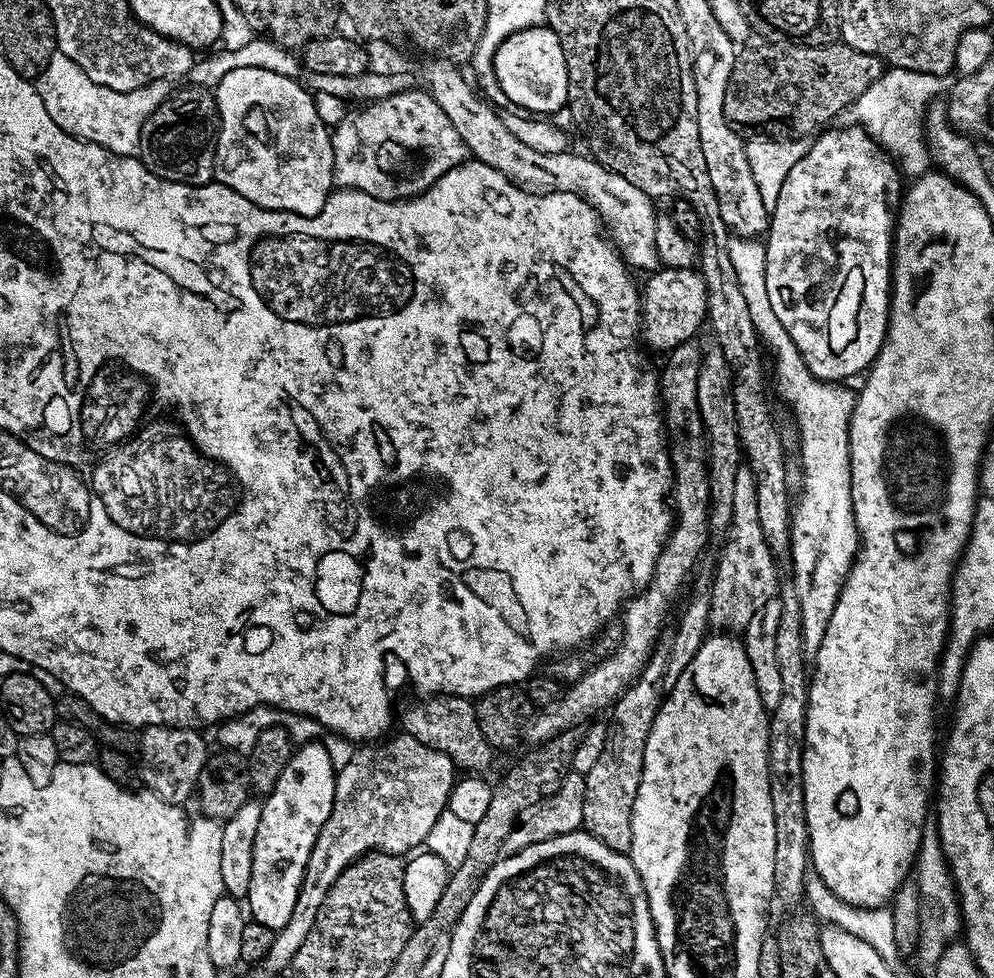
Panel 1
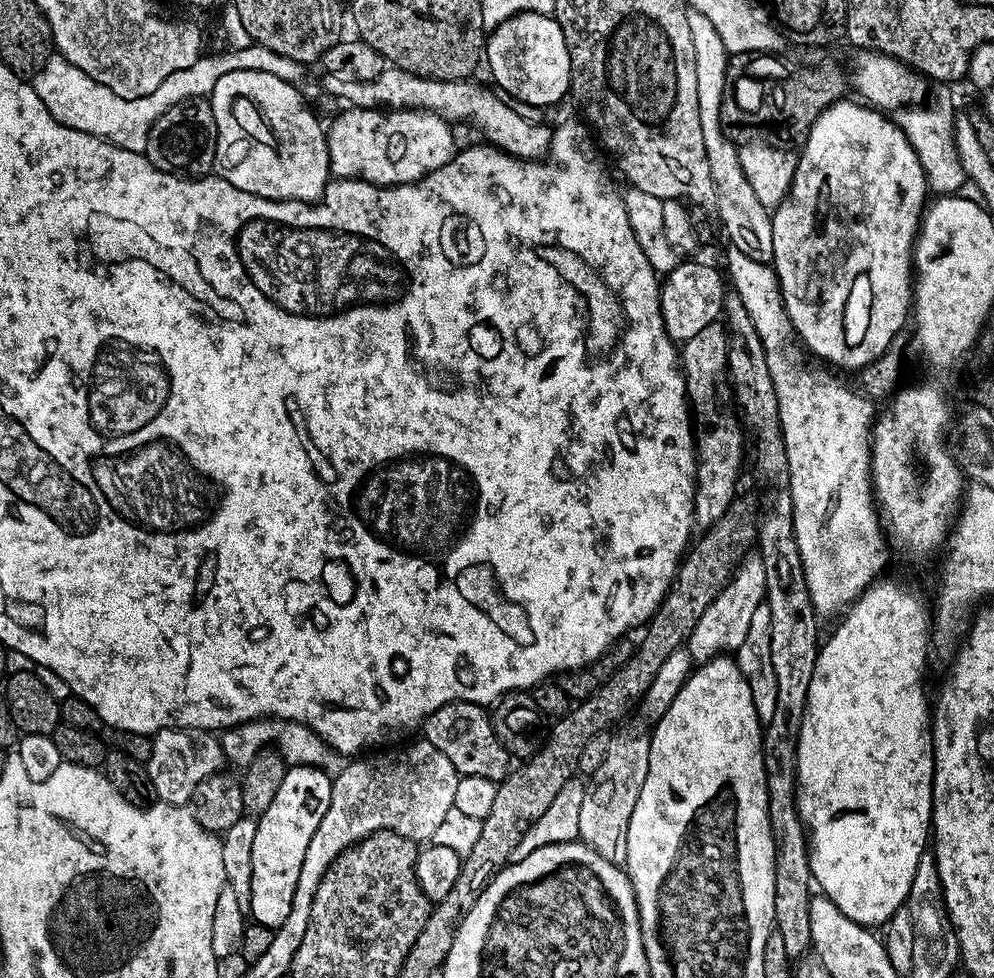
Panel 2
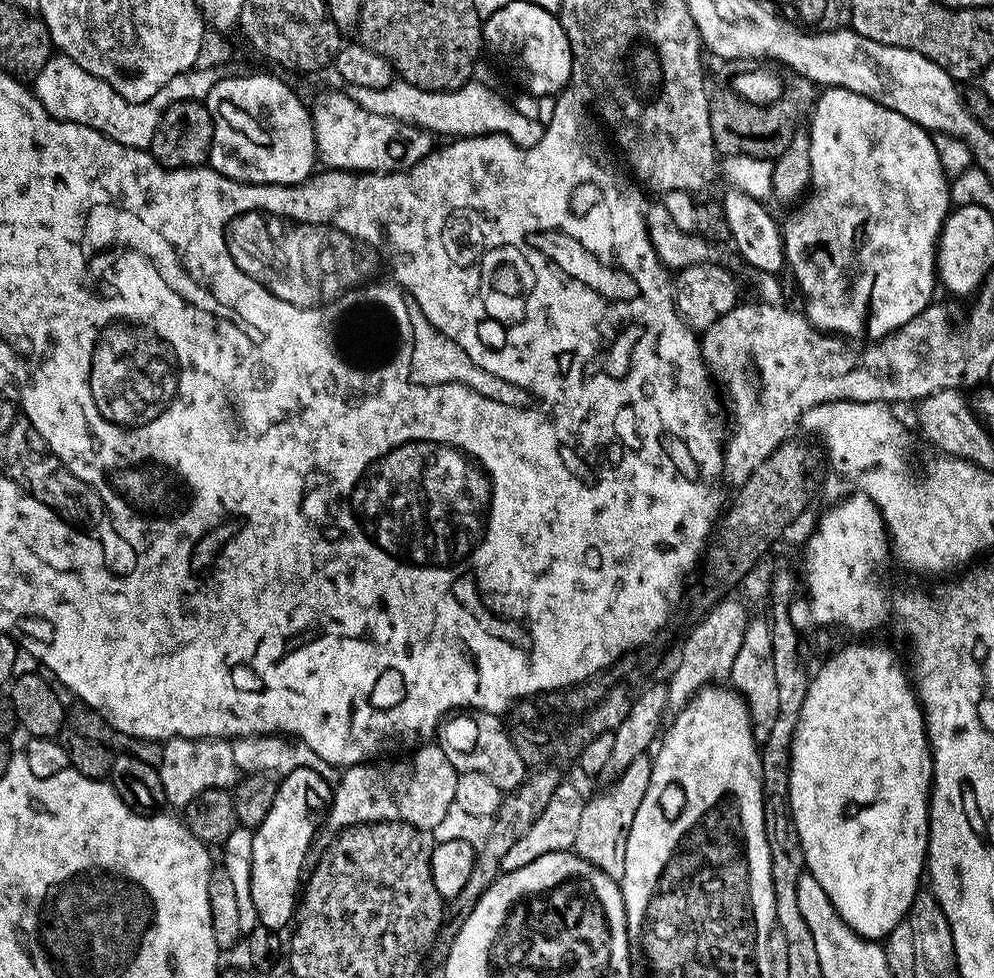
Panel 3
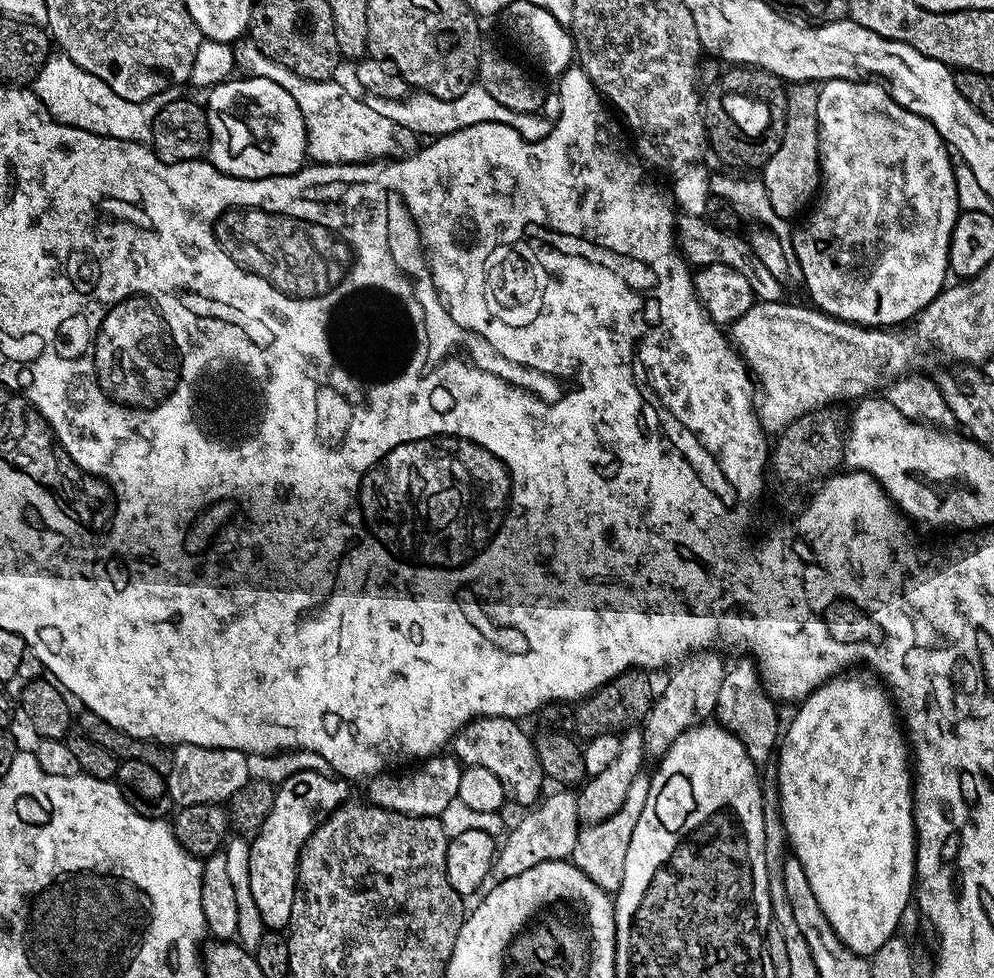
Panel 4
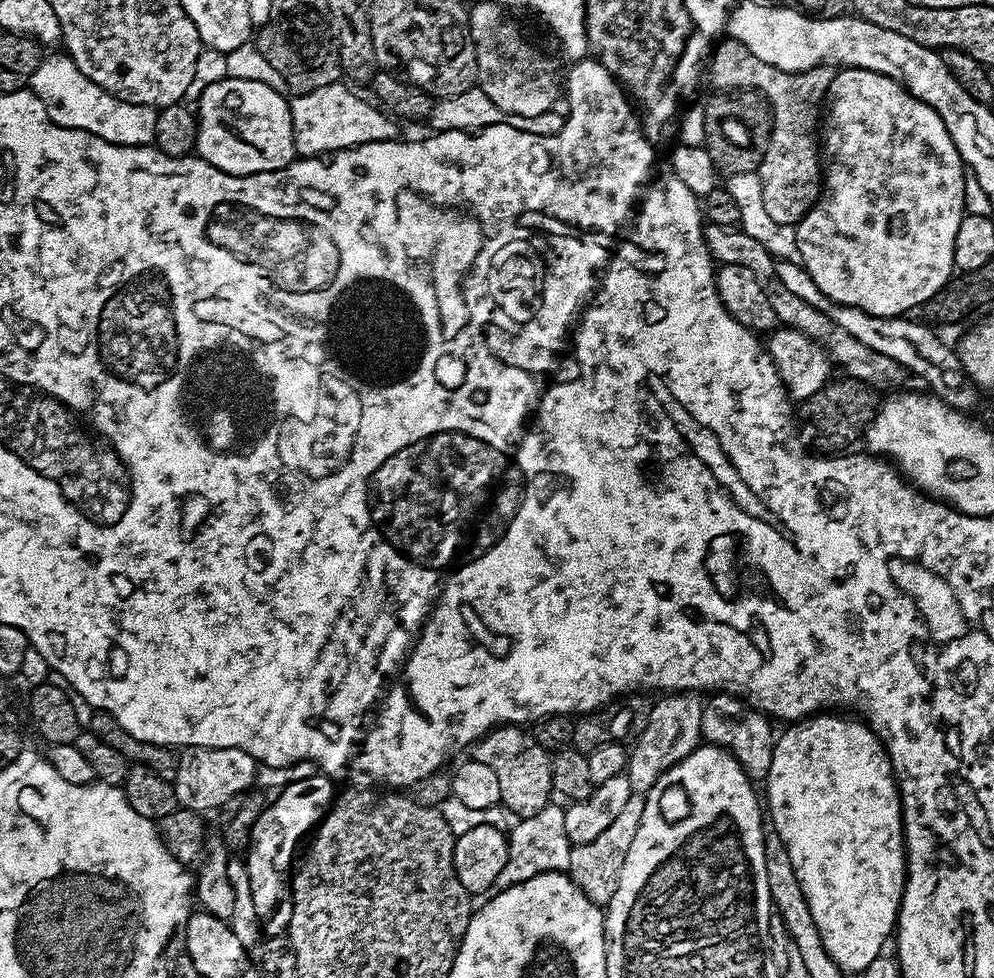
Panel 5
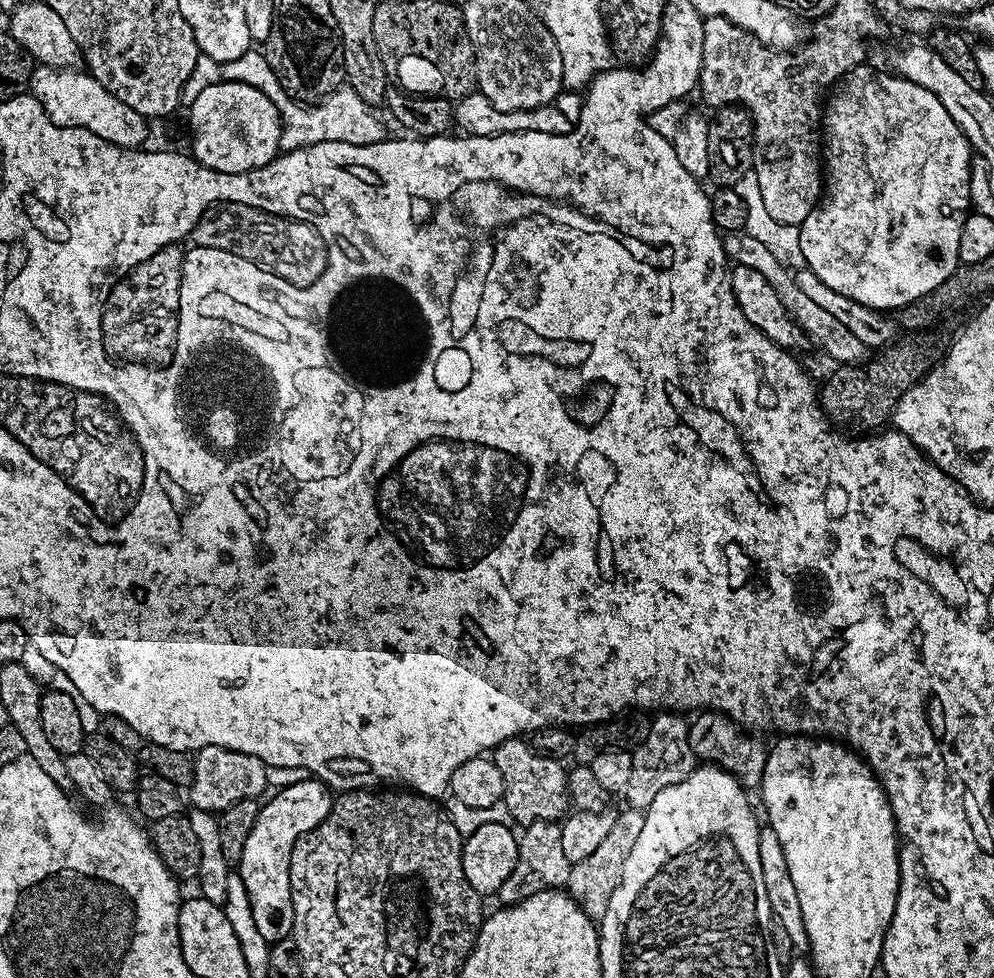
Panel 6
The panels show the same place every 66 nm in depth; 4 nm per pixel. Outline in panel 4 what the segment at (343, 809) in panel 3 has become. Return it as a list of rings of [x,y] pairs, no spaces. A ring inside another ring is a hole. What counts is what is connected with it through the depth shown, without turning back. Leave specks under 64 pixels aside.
[[[433,754],[409,768],[412,768],[409,772],[392,770],[387,774],[371,777],[366,784],[367,799],[380,808],[401,812],[407,816],[440,817],[446,806],[456,800],[458,778],[462,771],[460,761],[451,754]]]

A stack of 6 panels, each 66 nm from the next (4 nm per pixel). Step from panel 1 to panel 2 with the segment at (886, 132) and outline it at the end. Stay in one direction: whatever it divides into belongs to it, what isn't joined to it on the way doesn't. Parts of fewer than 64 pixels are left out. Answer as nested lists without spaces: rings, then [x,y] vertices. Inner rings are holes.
[[[940,84],[935,88],[937,89],[933,94],[931,91],[927,101],[928,106],[909,105],[906,108],[899,108],[893,113],[892,118],[919,153],[919,160],[928,178],[929,189],[940,196],[953,195],[968,180],[956,150],[954,125],[958,113],[954,106],[954,96],[949,89],[951,87]]]

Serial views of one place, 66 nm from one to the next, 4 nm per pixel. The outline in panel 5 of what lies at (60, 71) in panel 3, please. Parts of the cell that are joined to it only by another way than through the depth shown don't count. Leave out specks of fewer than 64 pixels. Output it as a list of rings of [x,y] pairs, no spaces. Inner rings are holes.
[[[67,54],[45,55],[38,70],[34,70],[30,90],[42,102],[45,115],[57,124],[81,127],[84,132],[102,133],[104,140],[111,144],[148,146],[155,141],[157,109],[150,105],[130,105],[108,95],[102,86],[86,78]]]

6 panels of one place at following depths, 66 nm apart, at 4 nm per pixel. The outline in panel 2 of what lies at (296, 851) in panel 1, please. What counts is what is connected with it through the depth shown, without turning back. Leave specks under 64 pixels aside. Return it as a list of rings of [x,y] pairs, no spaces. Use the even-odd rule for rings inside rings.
[[[297,763],[289,767],[282,778],[282,786],[270,810],[256,820],[254,834],[254,858],[250,878],[250,916],[253,921],[275,930],[286,922],[290,914],[290,902],[294,902],[294,886],[298,886],[298,873],[302,871],[302,858],[306,858],[306,846],[330,806],[330,790],[333,777],[310,764]]]

